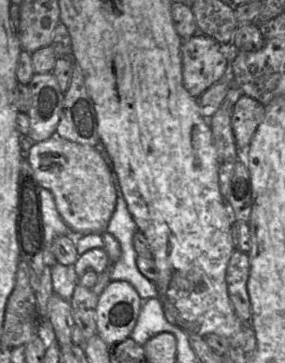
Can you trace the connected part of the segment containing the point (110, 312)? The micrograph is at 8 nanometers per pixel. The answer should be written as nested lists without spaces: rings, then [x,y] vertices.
[[[109,282],[98,297],[96,308],[98,336],[109,347],[129,338],[144,301],[130,283]]]

